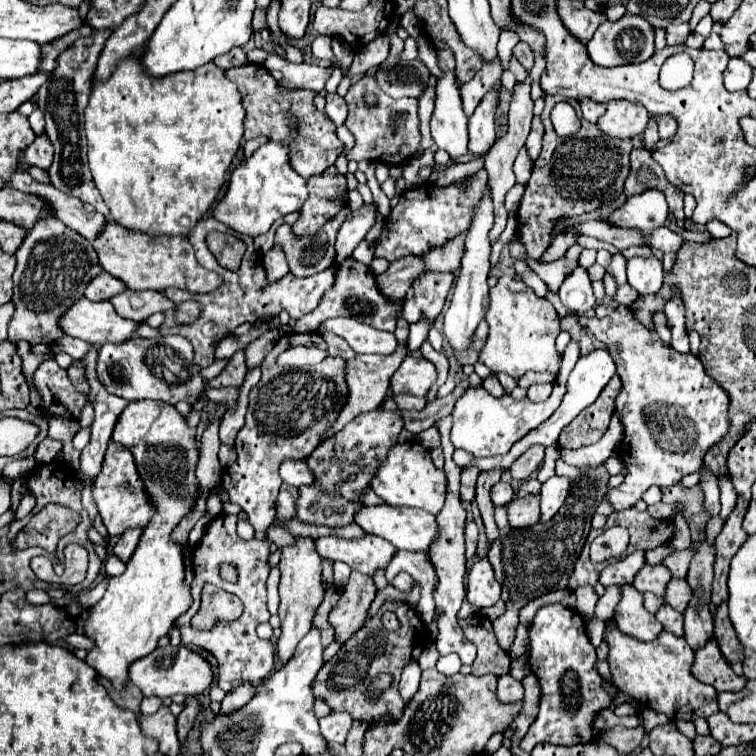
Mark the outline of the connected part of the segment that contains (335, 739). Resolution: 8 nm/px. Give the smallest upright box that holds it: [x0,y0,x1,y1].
[319,712,353,744]

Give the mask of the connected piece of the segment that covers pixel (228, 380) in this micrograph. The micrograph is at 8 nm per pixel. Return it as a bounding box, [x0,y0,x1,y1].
[207,350,247,388]

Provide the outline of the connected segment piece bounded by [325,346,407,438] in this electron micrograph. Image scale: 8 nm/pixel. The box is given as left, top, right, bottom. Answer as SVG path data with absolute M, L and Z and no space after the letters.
M399 346L395 354L391 356L373 356L373 354L361 354L357 358L347 360L347 384L349 384L349 400L345 404L345 408L341 410L337 422L331 426L331 430L327 432L325 438L333 436L335 432L339 432L347 422L351 422L357 414L361 412L369 412L369 410L377 410L381 406L381 402L385 400L387 392L389 392L389 380L395 374L395 370L399 368L399 364L403 362L403 358L407 356L407 346Z

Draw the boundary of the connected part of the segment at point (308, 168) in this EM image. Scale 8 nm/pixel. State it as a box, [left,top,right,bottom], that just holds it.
[225,62,345,180]

